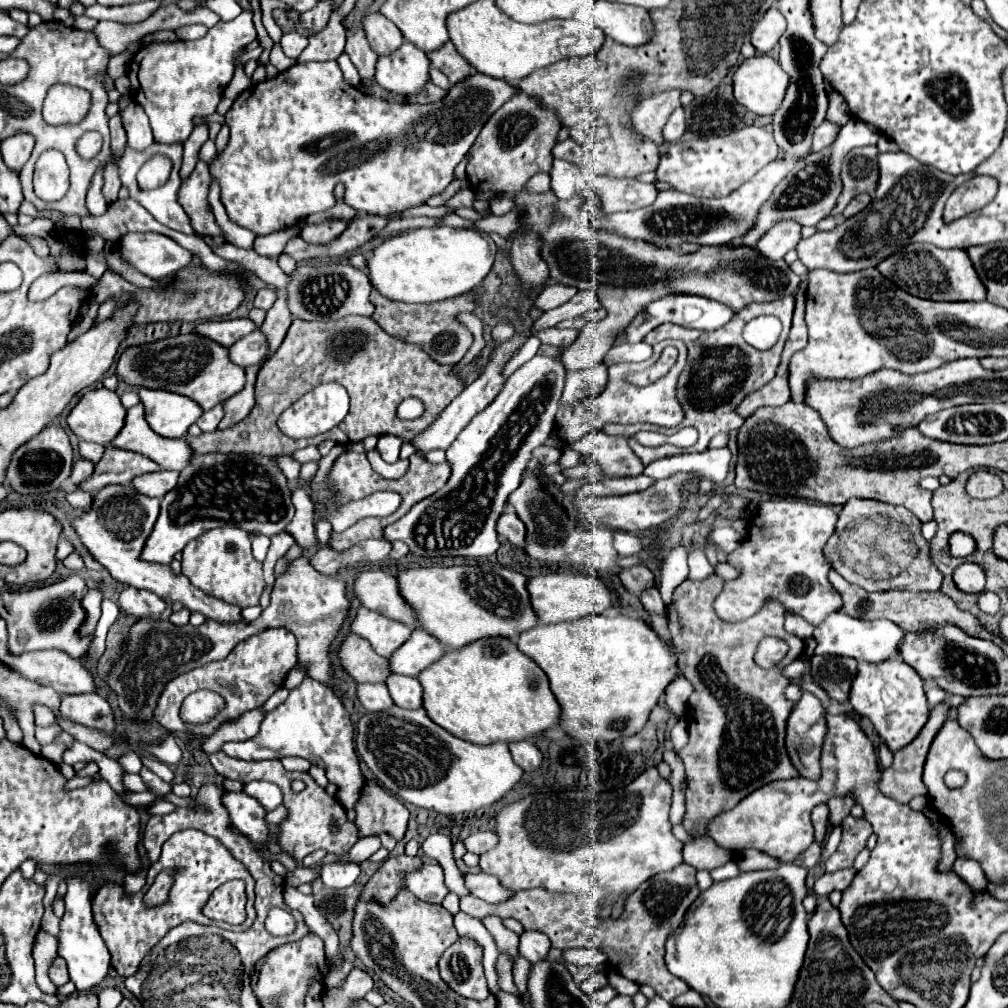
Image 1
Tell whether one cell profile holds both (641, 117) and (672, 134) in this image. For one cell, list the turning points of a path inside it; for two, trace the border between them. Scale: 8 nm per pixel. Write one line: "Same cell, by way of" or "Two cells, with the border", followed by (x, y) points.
Two cells, with the border (665, 142), (665, 138), (663, 137), (663, 127), (667, 124), (670, 114), (672, 114), (672, 112), (676, 108), (681, 107)

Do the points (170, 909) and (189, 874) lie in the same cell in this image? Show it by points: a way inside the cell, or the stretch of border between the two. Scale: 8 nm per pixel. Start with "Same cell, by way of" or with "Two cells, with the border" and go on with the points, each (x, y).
Same cell, by way of (183, 895)

